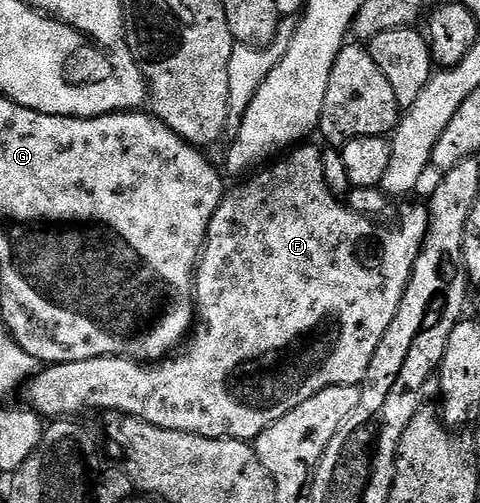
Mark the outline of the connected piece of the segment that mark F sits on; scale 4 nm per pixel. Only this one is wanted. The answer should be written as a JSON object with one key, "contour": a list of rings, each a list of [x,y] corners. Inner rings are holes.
{"contour":[[[302,143],[291,148],[273,163],[247,176],[243,180],[247,181],[243,185],[236,186],[231,193],[229,190],[223,196],[220,207],[216,207],[216,215],[212,215],[212,223],[206,232],[206,243],[202,247],[202,255],[198,258],[198,267],[194,274],[194,299],[200,310],[200,320],[193,334],[194,342],[192,337],[189,344],[181,351],[157,363],[143,363],[134,361],[130,357],[97,357],[59,365],[46,365],[39,368],[26,382],[25,404],[46,419],[70,419],[75,416],[73,413],[82,413],[85,409],[107,409],[107,414],[138,417],[144,423],[164,427],[168,431],[184,431],[208,439],[227,437],[233,441],[253,442],[254,438],[259,437],[268,427],[272,427],[272,423],[284,419],[288,411],[296,411],[300,403],[308,403],[312,395],[337,385],[361,386],[368,375],[368,367],[376,355],[376,347],[380,347],[392,319],[396,319],[400,299],[404,299],[404,291],[414,270],[414,260],[420,255],[428,233],[430,211],[425,204],[406,205],[402,209],[398,229],[393,229],[390,225],[377,225],[374,222],[377,220],[354,212],[349,204],[343,203],[330,192],[328,183],[324,179],[323,150],[310,144]]]}

